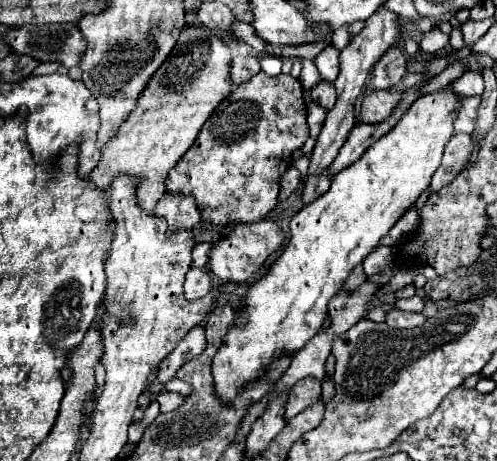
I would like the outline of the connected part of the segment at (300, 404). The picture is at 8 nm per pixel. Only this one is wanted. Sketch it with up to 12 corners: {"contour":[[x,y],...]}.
{"contour":[[297,381],[285,403],[289,421],[321,399],[321,381]]}

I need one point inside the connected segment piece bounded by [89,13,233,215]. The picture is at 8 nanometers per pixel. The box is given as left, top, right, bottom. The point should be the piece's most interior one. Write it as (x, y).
(171, 109)

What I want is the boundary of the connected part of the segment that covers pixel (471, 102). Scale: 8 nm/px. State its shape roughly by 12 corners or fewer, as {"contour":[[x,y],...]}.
{"contour":[[479,97],[461,101],[455,119],[457,133],[471,133]]}

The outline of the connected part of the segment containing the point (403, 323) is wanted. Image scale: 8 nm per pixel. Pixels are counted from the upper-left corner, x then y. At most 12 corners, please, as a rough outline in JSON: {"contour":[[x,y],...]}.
{"contour":[[401,309],[387,313],[387,325],[395,329],[419,327],[423,313]]}

